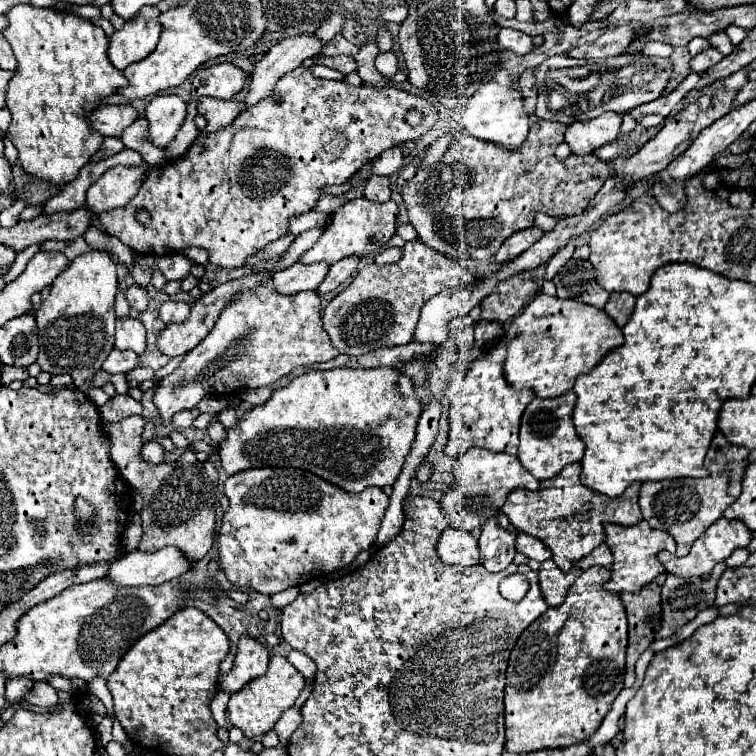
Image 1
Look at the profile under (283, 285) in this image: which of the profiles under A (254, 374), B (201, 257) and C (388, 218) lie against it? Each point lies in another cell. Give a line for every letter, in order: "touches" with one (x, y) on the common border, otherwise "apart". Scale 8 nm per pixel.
A: touches (288, 295)
B: apart
C: touches (314, 262)

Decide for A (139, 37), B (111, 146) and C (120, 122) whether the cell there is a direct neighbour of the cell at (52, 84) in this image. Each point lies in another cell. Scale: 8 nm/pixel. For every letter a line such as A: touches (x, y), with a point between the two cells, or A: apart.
A: touches (109, 57)
B: touches (97, 149)
C: touches (89, 123)

